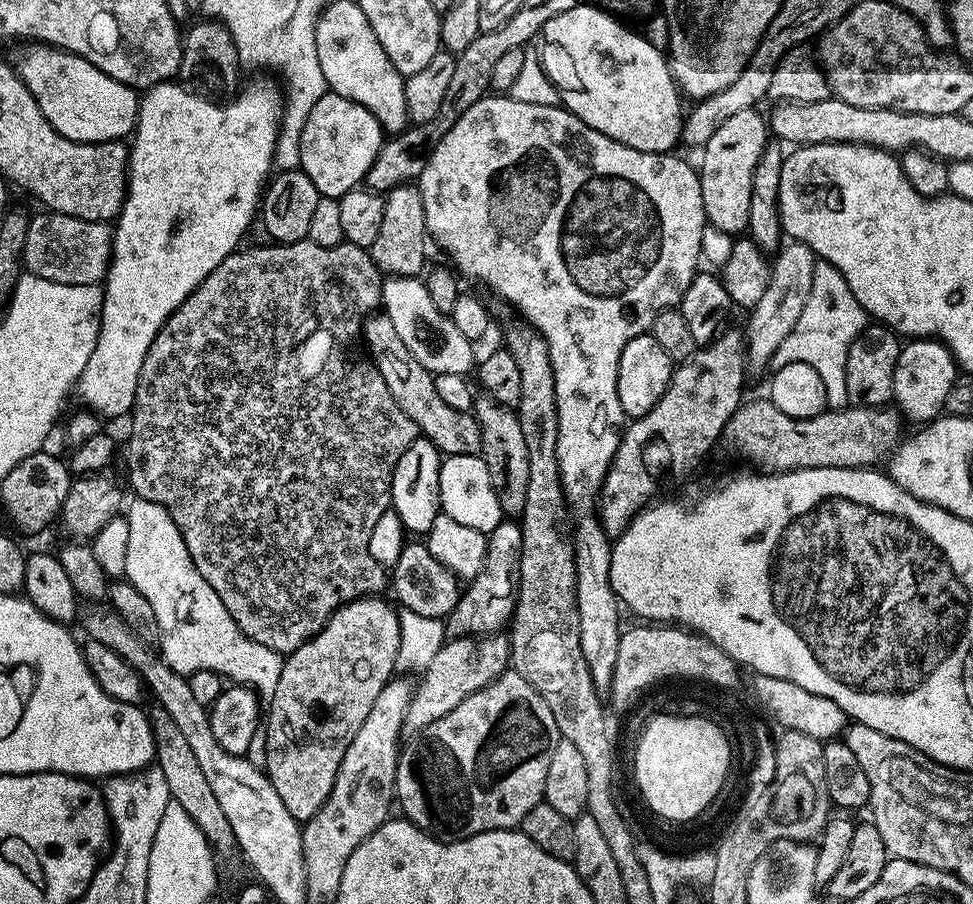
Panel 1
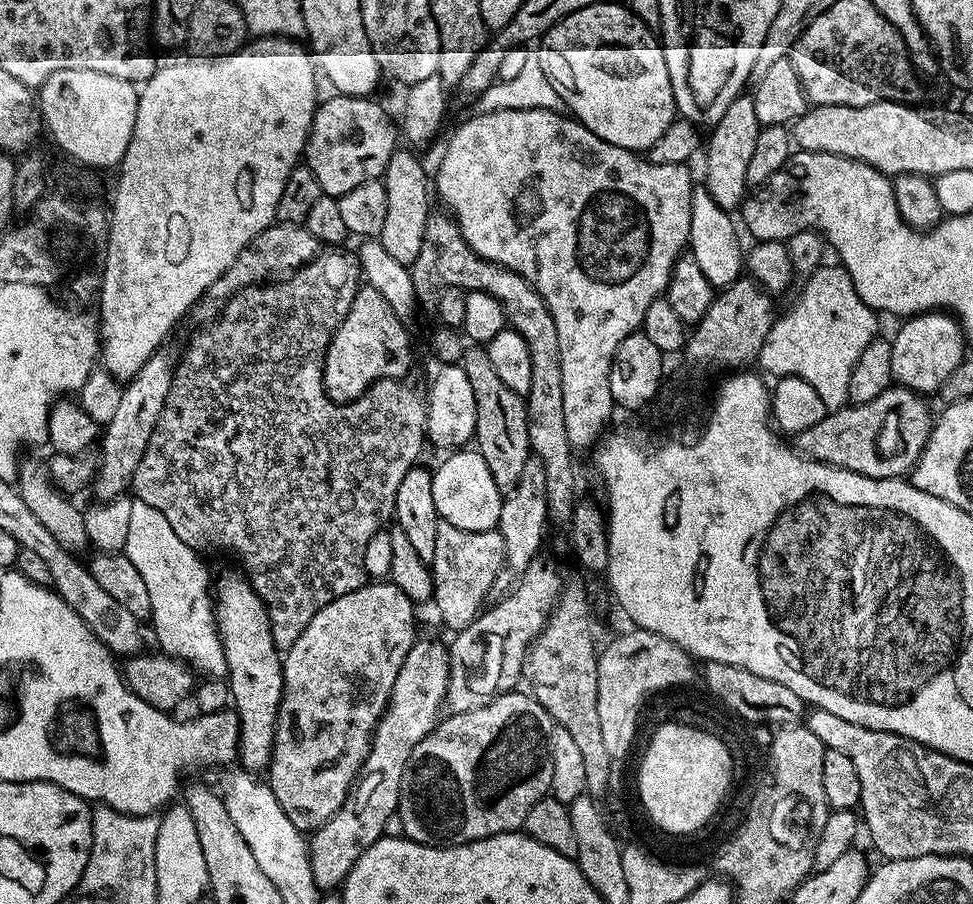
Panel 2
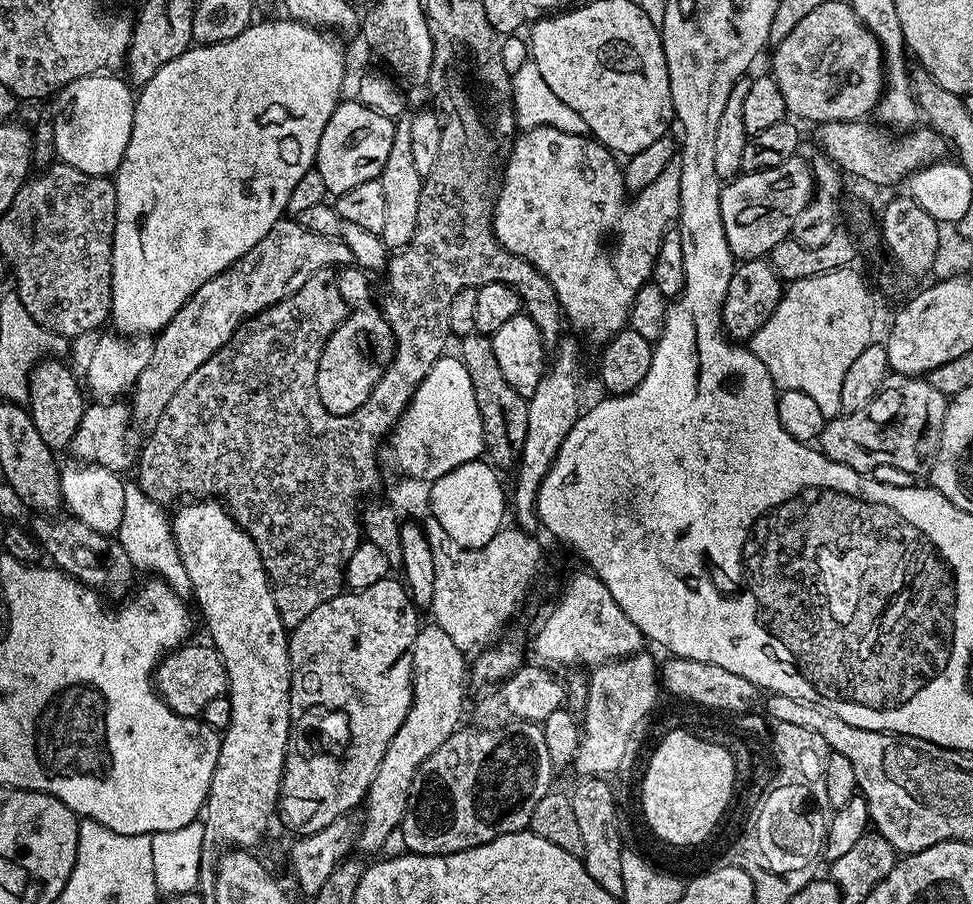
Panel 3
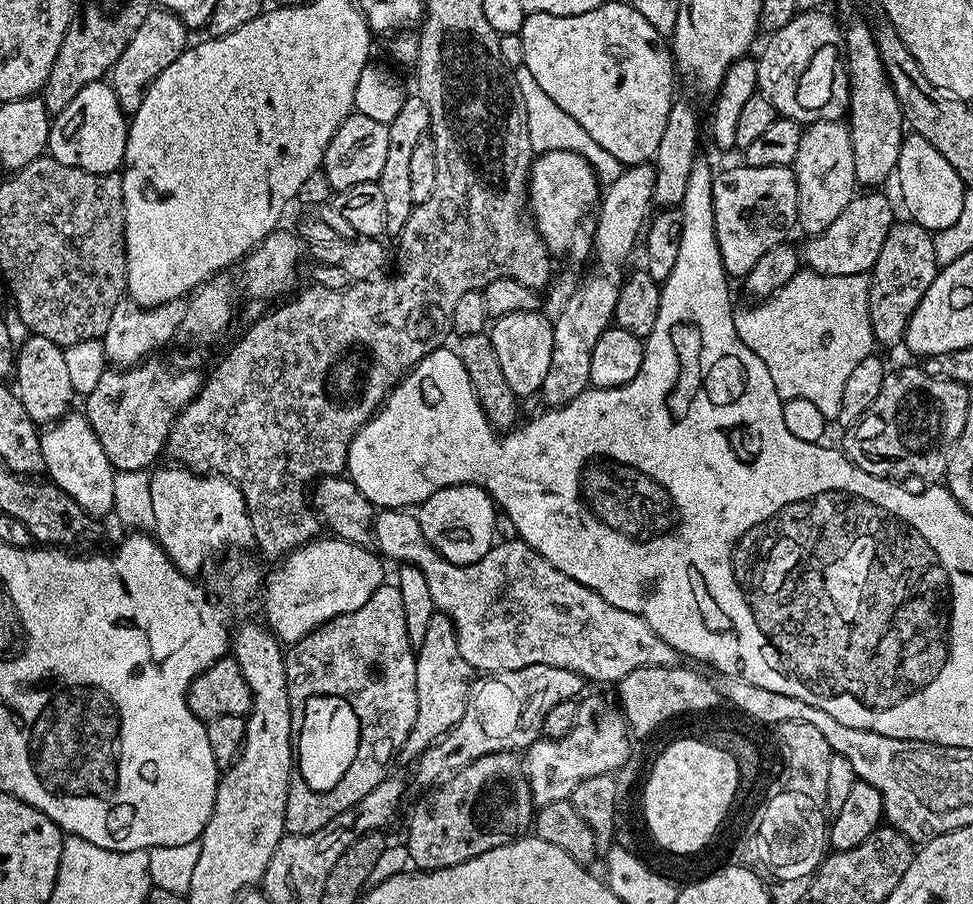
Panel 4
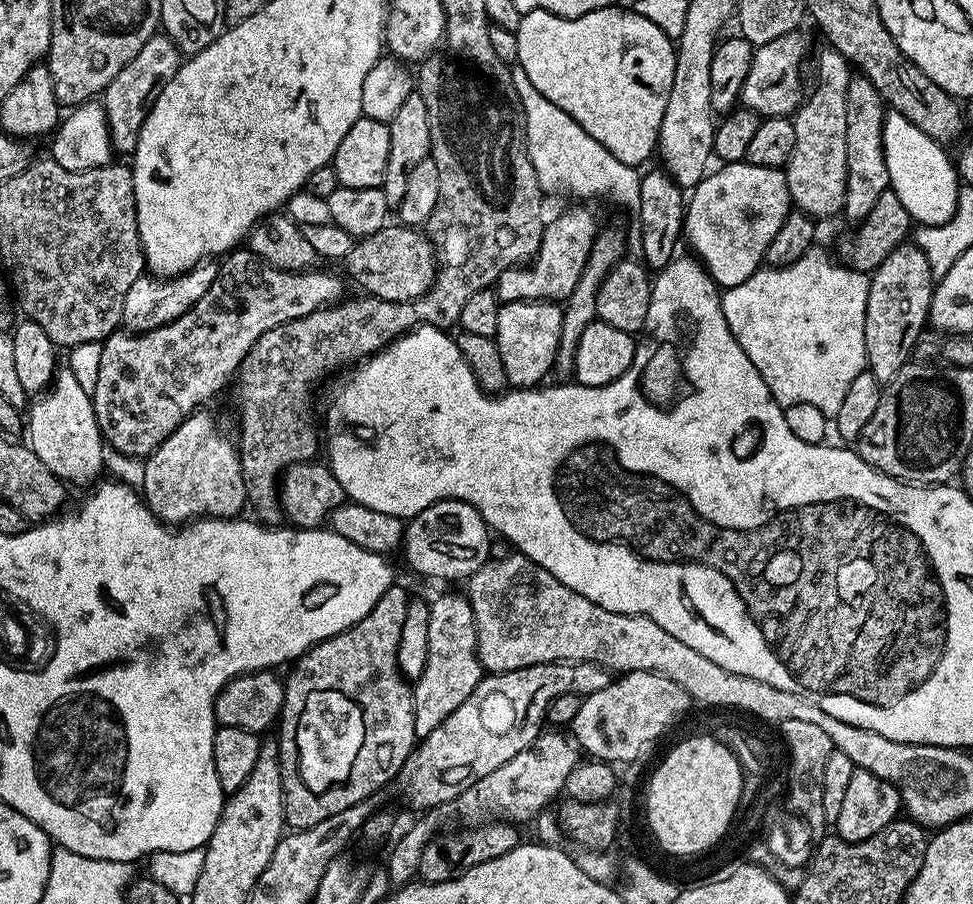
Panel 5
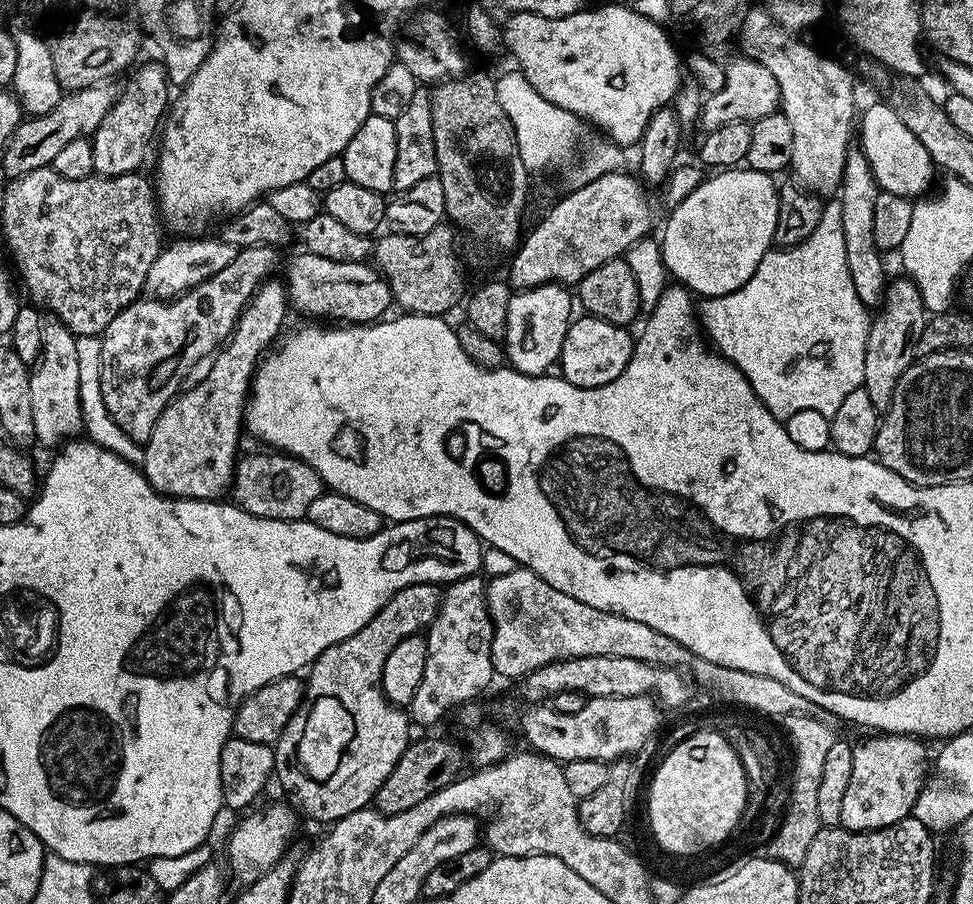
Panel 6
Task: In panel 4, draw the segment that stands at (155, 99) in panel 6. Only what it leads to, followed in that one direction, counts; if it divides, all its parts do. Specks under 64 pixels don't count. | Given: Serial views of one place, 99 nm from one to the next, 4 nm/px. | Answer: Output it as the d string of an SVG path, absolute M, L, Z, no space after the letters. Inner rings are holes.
M156 6L146 14L146 22L138 26L138 34L134 34L130 46L122 50L122 58L114 62L110 73L112 89L124 113L131 114L138 110L138 106L142 106L142 98L154 78L158 78L158 74L162 74L162 70L166 70L166 66L170 66L170 62L174 62L174 58L178 58L189 47L188 36L189 28L173 12Z

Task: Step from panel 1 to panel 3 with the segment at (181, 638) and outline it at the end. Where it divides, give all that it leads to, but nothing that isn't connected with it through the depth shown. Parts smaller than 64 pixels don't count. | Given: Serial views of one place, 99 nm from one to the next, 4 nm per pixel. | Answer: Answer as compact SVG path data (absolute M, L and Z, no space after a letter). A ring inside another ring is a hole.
M129 483L125 490L125 509L118 539L126 554L130 554L130 562L136 569L144 571L145 568L152 572L148 574L169 584L181 598L191 593L190 578L186 578L186 566L182 566L178 546L172 537L169 513L161 505L154 503L140 488L139 483Z

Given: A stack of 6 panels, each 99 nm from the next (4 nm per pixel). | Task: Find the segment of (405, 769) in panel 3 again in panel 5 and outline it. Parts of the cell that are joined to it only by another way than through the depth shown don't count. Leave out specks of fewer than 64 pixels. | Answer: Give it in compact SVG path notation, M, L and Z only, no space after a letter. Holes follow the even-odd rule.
M444 592L435 601L429 603L430 610L430 646L426 650L426 670L412 688L414 702L414 730L417 737L424 737L435 730L440 723L446 722L470 694L474 686L486 675L484 667L476 653L476 623L474 610L467 595L456 592Z

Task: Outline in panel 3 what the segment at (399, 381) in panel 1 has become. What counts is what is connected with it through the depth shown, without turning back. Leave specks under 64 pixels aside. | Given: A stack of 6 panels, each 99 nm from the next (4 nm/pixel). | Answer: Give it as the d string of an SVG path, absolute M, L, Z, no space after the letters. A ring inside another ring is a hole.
M355 265L339 267L334 274L338 292L350 311L330 335L319 358L315 388L322 406L335 416L349 416L372 393L372 388L393 358L396 343L383 311L372 304L369 275Z

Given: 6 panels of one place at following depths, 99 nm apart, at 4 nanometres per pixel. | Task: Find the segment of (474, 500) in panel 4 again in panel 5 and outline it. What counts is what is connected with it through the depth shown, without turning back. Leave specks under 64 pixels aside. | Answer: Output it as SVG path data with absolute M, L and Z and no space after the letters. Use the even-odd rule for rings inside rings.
M439 500L407 521L403 552L413 570L424 576L464 582L490 559L490 529L474 506L461 500Z

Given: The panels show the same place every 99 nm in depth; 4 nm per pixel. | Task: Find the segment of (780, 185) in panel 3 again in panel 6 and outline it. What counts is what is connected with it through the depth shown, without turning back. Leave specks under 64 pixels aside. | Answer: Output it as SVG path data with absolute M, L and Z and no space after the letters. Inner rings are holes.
M737 166L735 168L726 168L712 174L712 177L701 179L700 184L694 190L690 190L690 194L686 194L686 198L682 198L682 202L678 202L671 209L672 213L668 216L668 221L664 224L664 237L660 240L660 256L664 259L664 264L668 267L668 272L673 276L673 281L679 282L689 292L700 298L711 298L713 296L725 296L734 290L738 290L742 286L746 286L746 282L750 282L750 274L754 274L754 270L758 270L758 262L762 262L762 258L766 255L774 244L774 226L778 226L778 198L780 197L780 189L777 181L767 172L759 172L747 166Z

